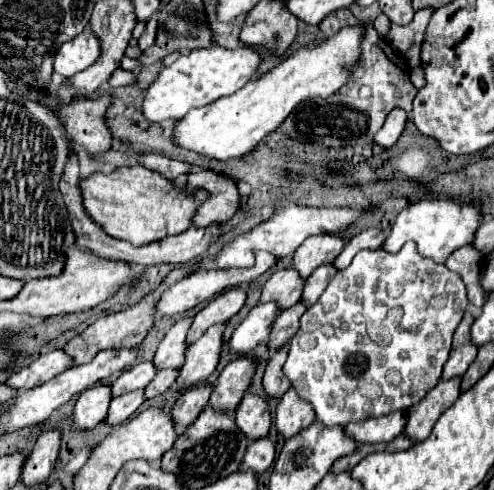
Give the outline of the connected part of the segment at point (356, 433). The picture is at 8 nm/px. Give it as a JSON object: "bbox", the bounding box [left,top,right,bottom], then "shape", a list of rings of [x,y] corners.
{"bbox":[344,412,406,444],"shape":[[[392,412],[388,416],[378,416],[374,420],[362,420],[356,424],[344,426],[344,434],[350,436],[356,444],[376,444],[376,442],[392,442],[402,434],[406,426],[404,412]]]}

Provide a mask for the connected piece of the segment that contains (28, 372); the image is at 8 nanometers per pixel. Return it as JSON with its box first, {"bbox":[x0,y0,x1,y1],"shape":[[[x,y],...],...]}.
{"bbox":[8,348,74,388],"shape":[[[56,348],[40,358],[36,358],[32,364],[20,368],[18,372],[14,372],[8,378],[8,386],[12,388],[36,388],[48,380],[52,380],[54,376],[58,376],[60,372],[72,368],[74,360],[72,356],[68,356],[62,348]]]}

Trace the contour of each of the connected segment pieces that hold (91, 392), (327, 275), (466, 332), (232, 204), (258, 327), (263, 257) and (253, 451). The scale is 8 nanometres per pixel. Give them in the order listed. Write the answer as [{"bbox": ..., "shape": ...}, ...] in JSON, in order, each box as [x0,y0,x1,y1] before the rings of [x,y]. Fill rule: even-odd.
[{"bbox":[72,386,110,432],"shape":[[[94,386],[84,390],[72,412],[72,430],[86,432],[100,424],[106,418],[110,400],[110,386]]]},{"bbox":[302,264,338,308],"shape":[[[324,264],[324,266],[318,266],[304,282],[304,290],[302,290],[302,304],[306,308],[310,308],[318,298],[320,294],[324,292],[324,288],[328,286],[328,282],[334,278],[338,270],[332,266],[332,264]]]},{"bbox":[442,314,478,378],"shape":[[[464,314],[460,326],[454,332],[454,344],[452,344],[452,352],[448,362],[444,364],[444,372],[442,378],[456,378],[462,376],[468,366],[472,364],[472,360],[478,354],[478,348],[470,342],[470,326],[472,326],[474,318],[470,314]]]},{"bbox":[186,170,242,226],"shape":[[[214,170],[190,172],[186,180],[186,190],[192,192],[196,188],[206,188],[210,192],[210,198],[198,208],[192,220],[194,226],[208,226],[210,222],[230,220],[240,210],[242,198],[238,192],[238,184],[226,174]]]},{"bbox":[228,304,278,356],"shape":[[[258,304],[250,310],[250,314],[242,320],[242,324],[234,330],[234,334],[228,340],[228,350],[236,356],[250,354],[258,344],[262,344],[268,338],[270,324],[274,322],[278,314],[276,304]]]},{"bbox":[158,252,278,316],"shape":[[[258,252],[258,256],[256,256],[256,264],[254,264],[252,268],[198,270],[198,272],[186,276],[186,278],[182,278],[180,282],[176,282],[174,286],[170,286],[170,288],[162,294],[162,298],[160,298],[160,302],[158,302],[158,314],[162,314],[162,316],[182,314],[182,312],[186,312],[186,310],[190,310],[190,308],[194,308],[194,306],[198,306],[198,304],[202,304],[202,302],[214,298],[216,294],[220,294],[220,292],[226,290],[226,288],[232,288],[232,286],[238,286],[238,284],[256,280],[258,276],[262,276],[264,272],[268,272],[276,262],[278,262],[276,256],[272,256],[272,254],[268,254],[268,252]]]},{"bbox":[240,438,274,474],"shape":[[[268,438],[254,440],[248,444],[244,460],[240,462],[240,470],[252,470],[256,474],[266,472],[274,462],[274,444]]]}]

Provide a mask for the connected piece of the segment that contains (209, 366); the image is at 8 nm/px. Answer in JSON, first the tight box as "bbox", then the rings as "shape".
{"bbox":[176,324,224,390],"shape":[[[224,324],[208,328],[202,334],[202,338],[198,338],[186,350],[186,362],[176,378],[176,386],[180,390],[188,390],[204,382],[216,370],[220,348],[222,348],[222,332],[224,332]]]}

